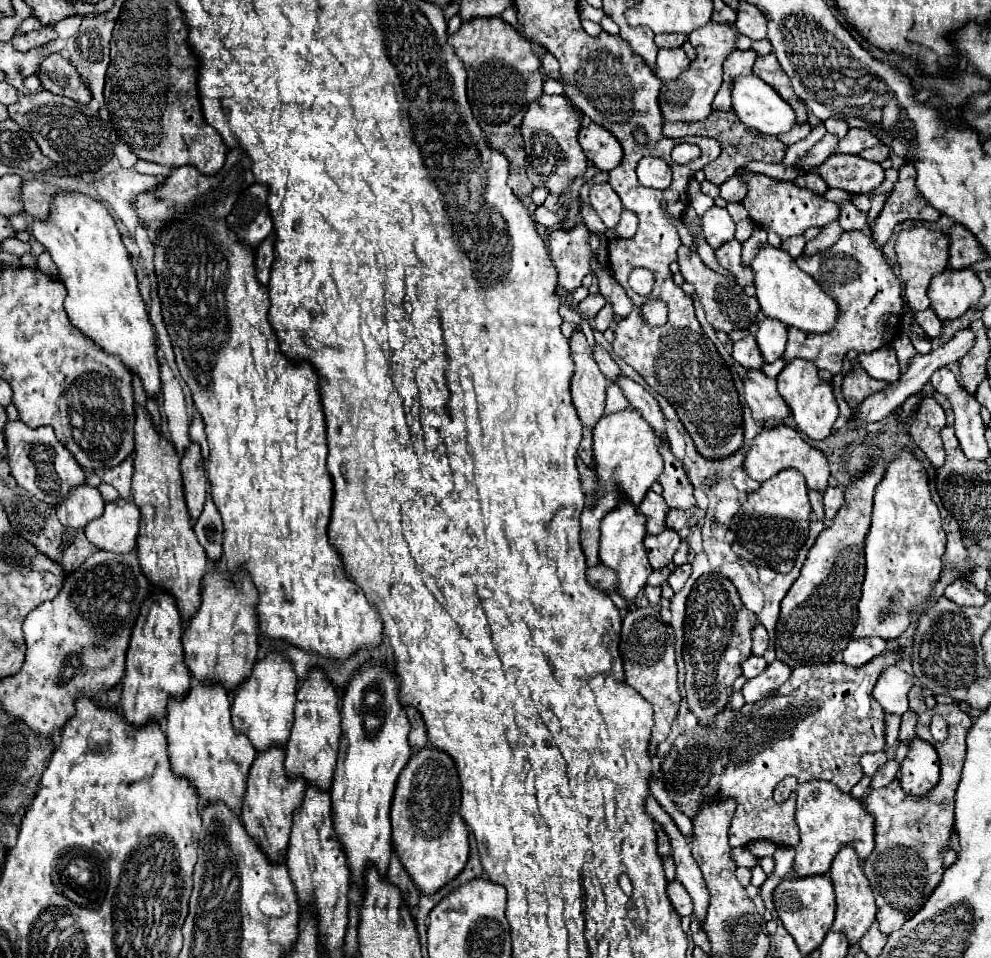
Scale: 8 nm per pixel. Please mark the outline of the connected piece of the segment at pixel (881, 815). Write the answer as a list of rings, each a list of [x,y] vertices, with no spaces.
[[[913,686],[909,692],[909,708],[917,712],[919,724],[917,724],[917,736],[921,740],[933,742],[933,748],[939,754],[941,762],[941,778],[937,786],[925,794],[925,796],[907,796],[900,788],[898,780],[894,780],[881,788],[881,790],[871,790],[865,798],[863,804],[865,808],[875,816],[875,850],[871,856],[865,860],[865,876],[871,882],[875,902],[877,902],[877,924],[879,930],[889,936],[895,930],[899,930],[905,920],[913,918],[929,900],[937,884],[941,882],[941,876],[945,872],[941,852],[951,846],[951,834],[953,834],[953,796],[961,778],[961,768],[967,752],[965,736],[969,728],[973,726],[973,718],[965,712],[961,716],[951,716],[951,710],[947,710],[947,720],[955,722],[949,724],[951,732],[947,742],[939,744],[933,740],[929,732],[929,724],[933,720],[933,712],[927,708],[925,698],[921,694],[919,686]]]

